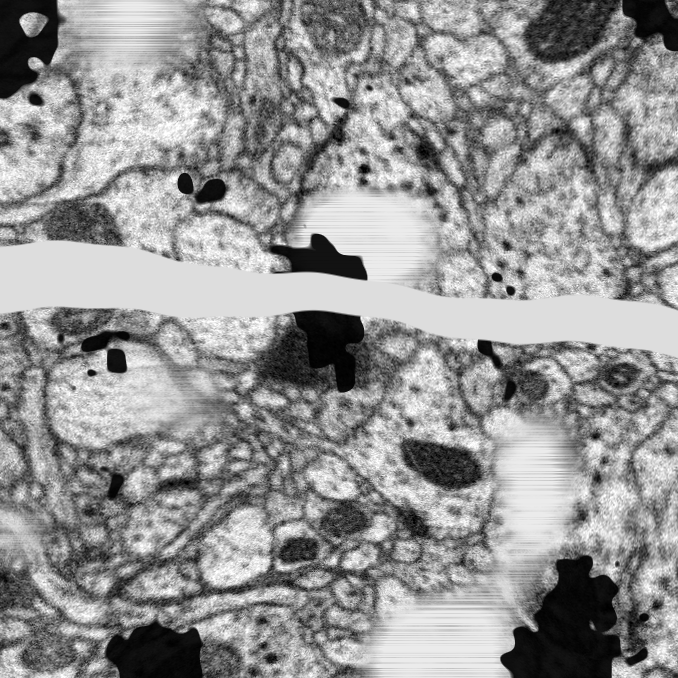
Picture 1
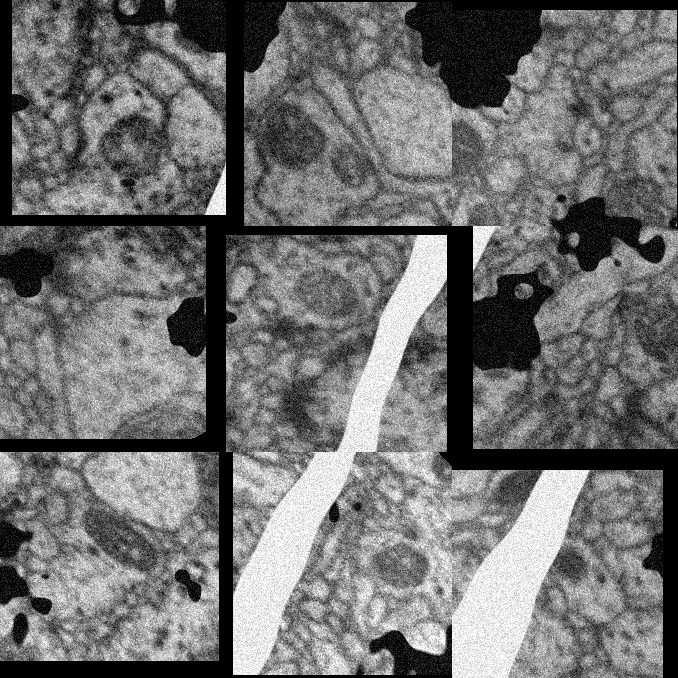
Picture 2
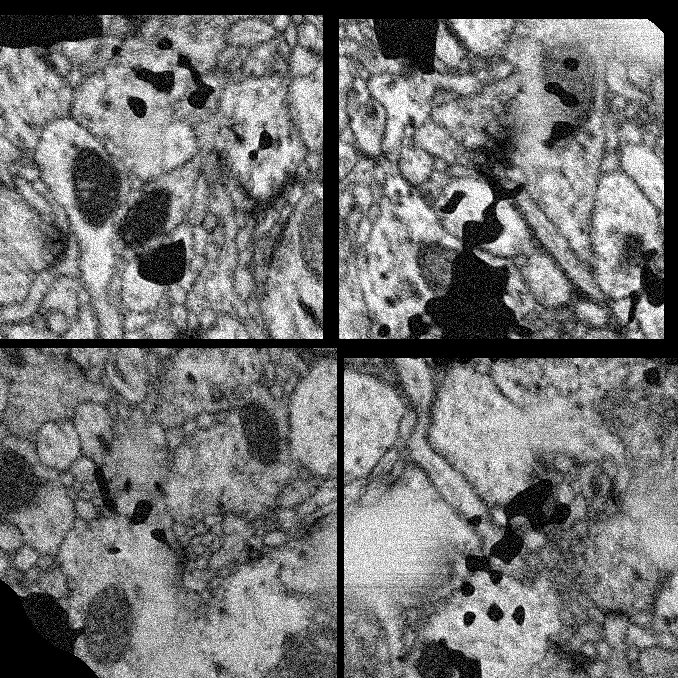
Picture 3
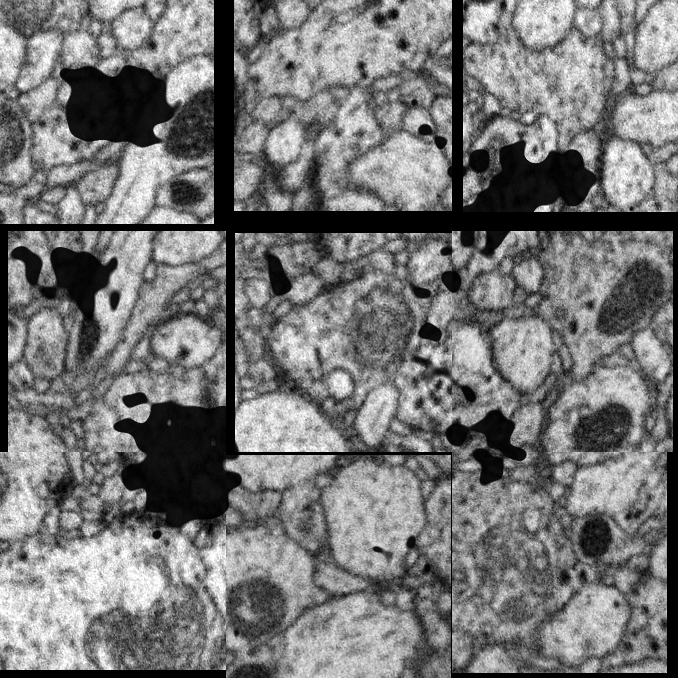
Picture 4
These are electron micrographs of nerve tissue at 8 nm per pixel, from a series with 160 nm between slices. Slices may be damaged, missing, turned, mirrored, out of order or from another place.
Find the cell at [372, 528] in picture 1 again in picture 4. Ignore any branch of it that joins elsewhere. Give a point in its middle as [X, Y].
[430, 260]

